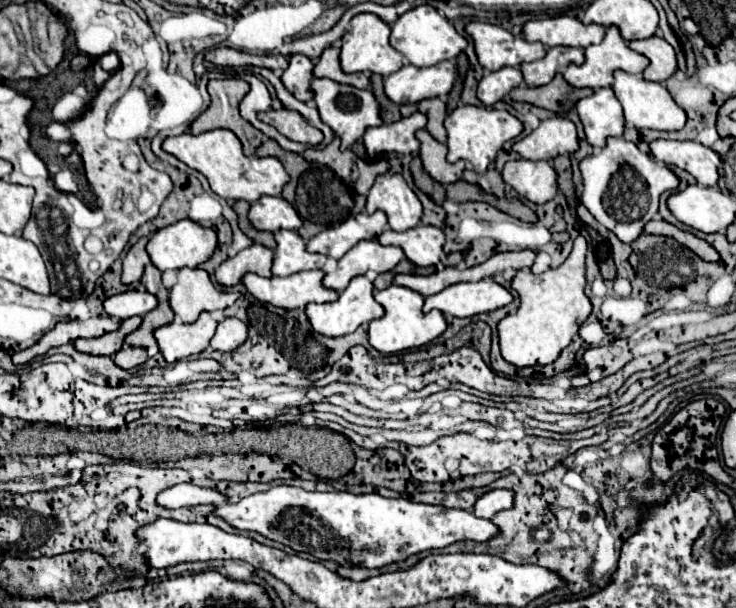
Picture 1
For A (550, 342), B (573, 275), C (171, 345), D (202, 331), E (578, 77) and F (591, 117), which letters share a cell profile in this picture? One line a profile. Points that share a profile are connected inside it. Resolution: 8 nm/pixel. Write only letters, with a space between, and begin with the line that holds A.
A B
C D
E
F

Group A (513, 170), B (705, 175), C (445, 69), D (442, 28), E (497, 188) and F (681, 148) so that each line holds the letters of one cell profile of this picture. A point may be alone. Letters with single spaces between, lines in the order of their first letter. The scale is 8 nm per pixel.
A
B F
C
D
E

